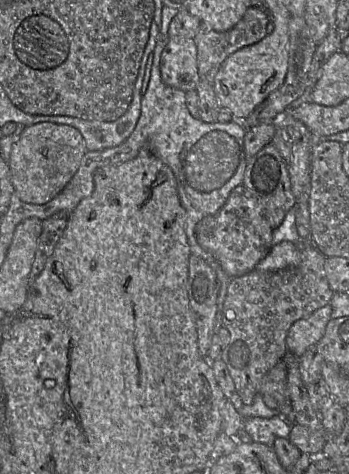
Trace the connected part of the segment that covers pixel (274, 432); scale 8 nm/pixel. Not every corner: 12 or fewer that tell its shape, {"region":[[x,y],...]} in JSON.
{"region":[[281,415],[250,417],[243,431],[254,442],[273,447],[289,438],[291,424]]}

